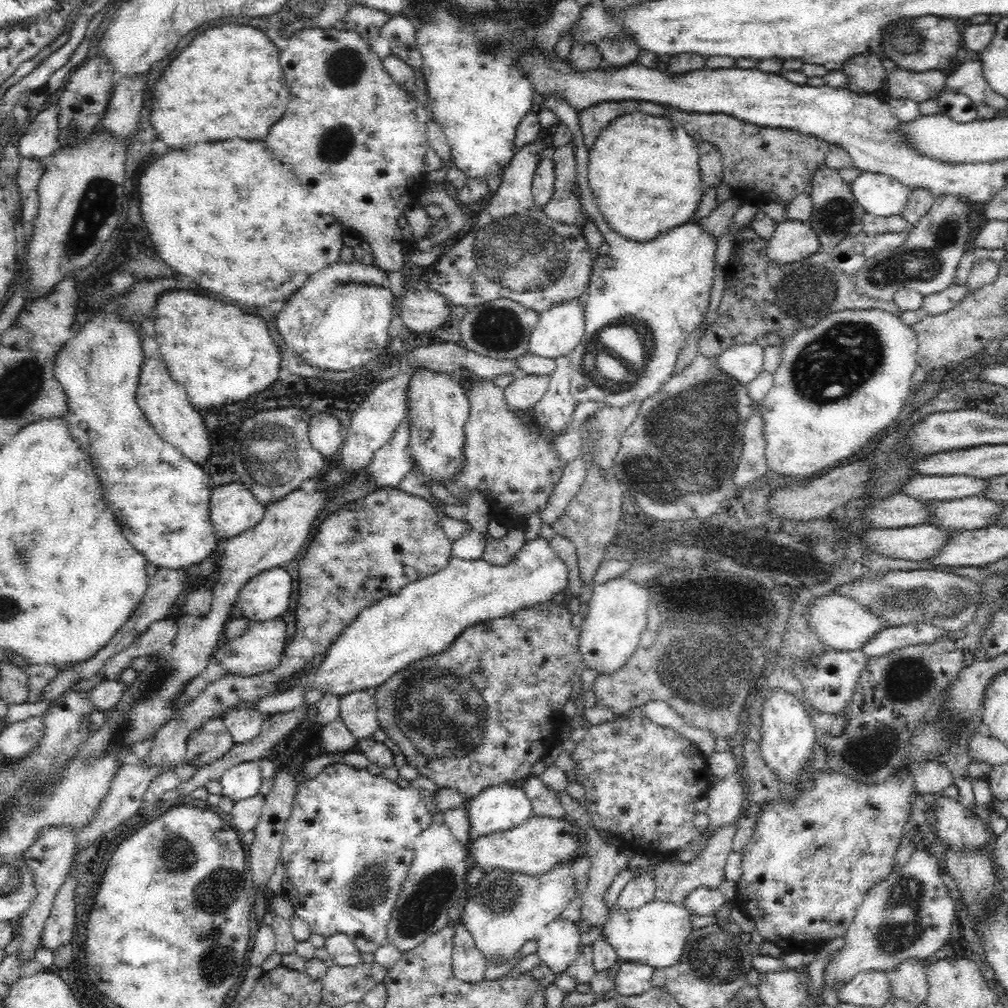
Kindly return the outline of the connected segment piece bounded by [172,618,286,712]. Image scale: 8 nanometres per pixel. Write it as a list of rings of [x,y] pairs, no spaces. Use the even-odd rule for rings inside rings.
[[[273,618],[261,623],[249,623],[248,628],[233,641],[223,641],[221,648],[216,649],[210,657],[206,668],[200,671],[190,680],[180,686],[180,692],[172,700],[172,709],[176,712],[185,702],[192,701],[202,689],[211,681],[223,676],[251,677],[264,674],[275,669],[282,660],[286,648],[286,625],[281,618]]]

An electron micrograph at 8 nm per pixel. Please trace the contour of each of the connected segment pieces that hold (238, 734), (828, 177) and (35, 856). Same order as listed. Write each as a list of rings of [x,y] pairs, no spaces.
[[[242,708],[236,712],[228,712],[222,720],[230,731],[235,744],[242,744],[258,738],[265,717],[256,710]]]
[[[822,164],[811,182],[813,187],[809,195],[813,202],[813,214],[808,223],[821,243],[820,250],[829,252],[844,238],[863,232],[863,216],[866,212],[855,199],[851,184],[840,177],[838,170]]]
[[[70,826],[44,827],[42,834],[38,836],[35,842],[26,851],[18,854],[24,864],[34,873],[36,889],[36,896],[31,902],[31,908],[28,908],[27,914],[22,917],[20,922],[20,935],[24,939],[22,946],[20,946],[20,955],[24,961],[35,959],[35,951],[40,947],[40,934],[52,911],[54,897],[61,889],[66,877],[72,872],[76,857],[74,837],[75,831]]]

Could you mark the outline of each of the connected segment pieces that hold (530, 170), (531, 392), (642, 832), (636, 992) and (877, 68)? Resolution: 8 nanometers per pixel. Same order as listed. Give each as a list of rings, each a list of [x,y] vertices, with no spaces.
[[[541,134],[534,142],[530,142],[530,144],[524,145],[522,148],[516,150],[508,168],[501,176],[501,185],[494,195],[486,200],[485,207],[477,212],[478,220],[476,220],[476,223],[469,232],[464,232],[463,238],[457,239],[453,237],[447,242],[446,246],[443,248],[443,254],[440,255],[428,269],[427,276],[424,278],[424,288],[441,294],[447,301],[451,302],[452,305],[456,306],[478,306],[496,299],[510,299],[538,313],[546,311],[550,307],[554,307],[555,304],[559,302],[566,302],[567,299],[579,298],[583,295],[584,290],[586,290],[589,284],[589,272],[592,266],[592,260],[590,259],[588,244],[586,243],[582,230],[577,225],[560,225],[557,221],[548,218],[548,216],[543,213],[543,209],[539,207],[533,199],[532,181],[536,167],[538,163],[543,158],[548,157],[551,152],[551,149],[546,147],[544,140],[546,140],[546,134]]]
[[[548,374],[518,376],[504,387],[504,398],[509,406],[525,412],[531,411],[548,390],[550,379],[551,375]]]
[[[640,706],[618,715],[612,721],[594,724],[588,728],[584,739],[576,744],[570,753],[574,763],[574,782],[584,787],[586,815],[592,828],[610,831],[622,841],[622,849],[629,848],[635,854],[667,855],[687,843],[702,838],[702,832],[694,827],[694,802],[706,796],[710,785],[711,772],[706,758],[690,740],[674,729],[654,724]]]
[[[622,962],[615,975],[615,988],[622,997],[640,996],[652,987],[654,969],[646,964]]]
[[[854,55],[843,64],[843,71],[849,75],[849,82],[858,91],[868,94],[882,88],[887,71],[882,67],[878,55]]]

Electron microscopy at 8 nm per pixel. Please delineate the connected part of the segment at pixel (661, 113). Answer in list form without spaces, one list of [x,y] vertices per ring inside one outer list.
[[[641,100],[603,102],[578,112],[579,126],[585,146],[589,149],[596,137],[619,116],[630,113],[646,113],[656,117],[666,117],[668,106]]]

